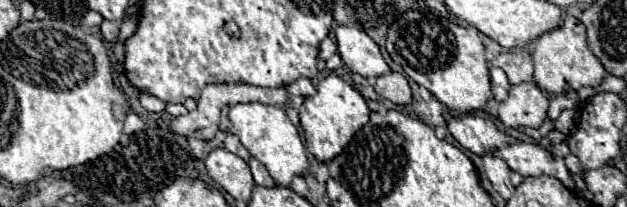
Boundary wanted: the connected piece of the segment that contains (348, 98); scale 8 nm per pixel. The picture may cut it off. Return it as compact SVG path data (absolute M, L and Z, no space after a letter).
M329 74L317 84L317 92L305 98L303 106L299 108L303 136L307 136L307 150L323 164L331 162L343 152L349 140L369 122L369 112L371 110L367 108L365 98L353 86L349 86L339 76Z

